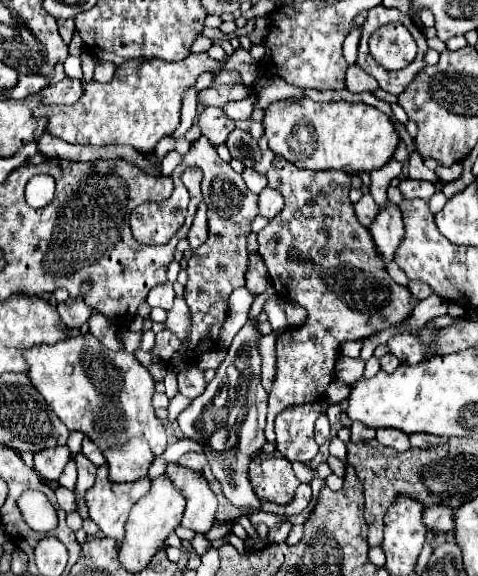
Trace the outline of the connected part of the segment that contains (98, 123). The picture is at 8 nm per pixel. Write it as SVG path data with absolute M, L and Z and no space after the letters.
M190 54L180 62L164 62L164 60L128 60L122 66L116 68L116 76L110 84L100 82L88 82L86 92L82 98L70 106L40 106L36 108L34 116L48 118L48 134L62 138L70 144L94 144L94 146L108 146L108 144L128 144L134 150L148 154L154 150L154 146L160 142L160 138L170 136L176 126L180 124L180 108L182 108L182 94L188 86L194 86L196 78L202 72L218 70L222 62L216 62L208 58L206 54Z

